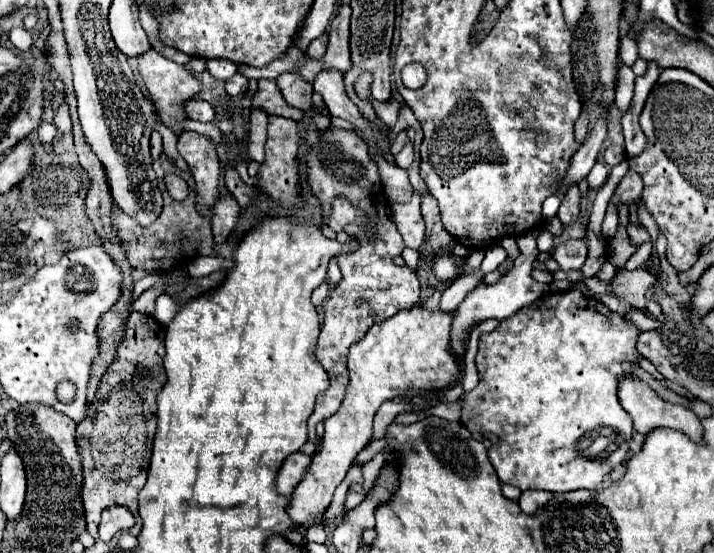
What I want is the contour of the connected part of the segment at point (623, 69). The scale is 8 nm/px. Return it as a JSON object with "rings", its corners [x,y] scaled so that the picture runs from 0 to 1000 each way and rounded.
{"rings":[[[871,116],[866,123],[866,159],[863,159],[863,192],[868,195],[871,206],[877,206],[882,184],[885,184],[885,170],[888,170],[888,130],[885,123],[880,123],[877,116]]]}

